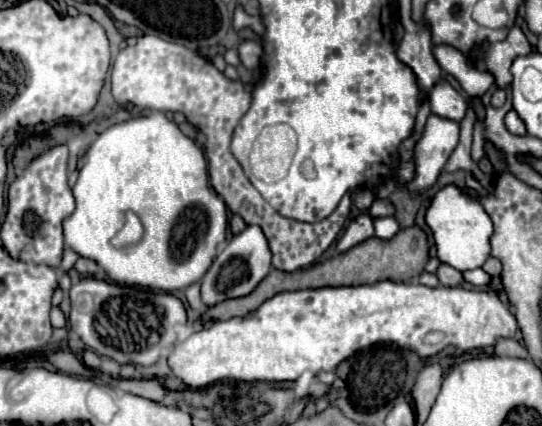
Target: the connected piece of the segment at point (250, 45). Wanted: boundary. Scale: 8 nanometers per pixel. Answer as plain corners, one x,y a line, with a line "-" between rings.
245,41
239,45
239,57
241,63
247,69
257,69
259,67
259,59
261,59
261,45
257,45
255,41

